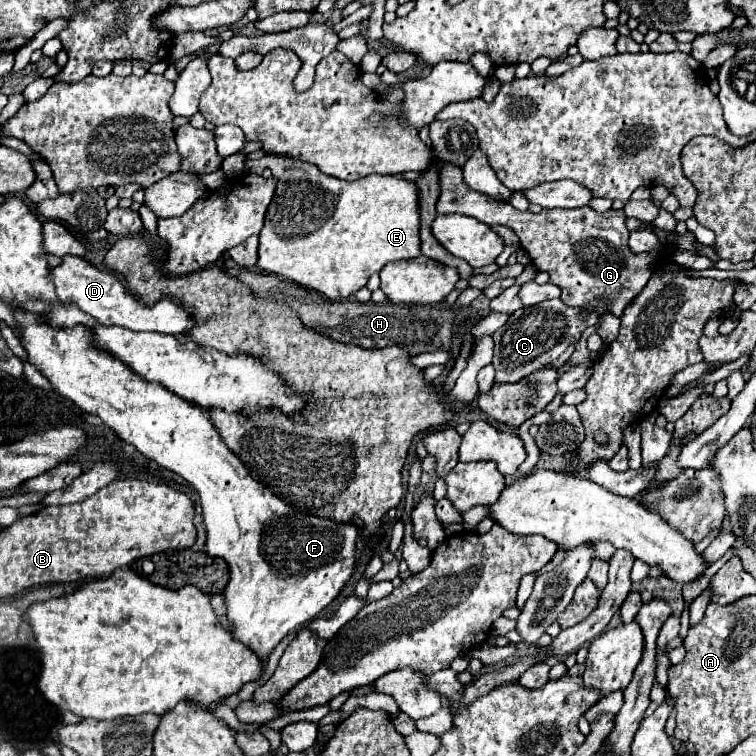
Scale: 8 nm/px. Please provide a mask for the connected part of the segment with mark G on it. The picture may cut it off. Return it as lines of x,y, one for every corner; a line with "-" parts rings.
444,164
440,170
440,198
436,210
438,214
466,214
488,226
502,224
512,228
534,266
548,272
550,282
562,288
560,298
568,306
584,306
596,296
606,296
612,302
610,312
620,318
624,308
642,292
656,266
650,254
630,254
626,214
622,210
598,214
586,206
582,210
542,210
538,214
528,210
520,212
504,200
494,200
492,196
472,190
464,182
462,170
454,164

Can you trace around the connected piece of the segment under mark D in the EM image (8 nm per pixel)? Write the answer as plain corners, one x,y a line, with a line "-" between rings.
66,256
62,266
52,268
52,278
56,284
56,294
64,302
74,302
82,312
94,316
104,326
122,326
128,330
152,330
160,334
180,336
194,328
194,320
184,306
170,298
162,298
152,306
142,304
134,294
130,294
124,284
110,272
90,266
84,258

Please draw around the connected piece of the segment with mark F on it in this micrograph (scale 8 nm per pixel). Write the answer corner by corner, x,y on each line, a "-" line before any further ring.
12,308
12,312
14,312
16,324
18,324
20,330
22,330
22,338
20,338
20,340
22,340
22,346
26,348
26,352
28,352
30,364
34,364
34,366
50,380
50,384
52,384
52,388
54,388
56,392
60,392
64,398
68,398
70,402
74,402
80,410
98,416
98,418
100,418
108,428
112,428
126,444
132,444
138,452
142,452
146,458
154,460
158,466
162,466
162,468
166,468
166,470
170,470
170,472
176,472
178,476
186,478
186,480
198,490
198,494
200,494
200,498
202,498
202,518
204,518
204,526
206,526
206,552
208,552
210,556
224,558
224,560
228,562
228,568
230,568
230,582
228,582
228,586
226,586
226,590
224,590
224,598
226,598
226,606
228,606
228,620
230,620
230,624
232,624
232,634
234,634
236,640
244,642
244,644
250,646
262,660
266,660
268,654
276,648
276,644
278,644
286,634
290,634
292,630
298,630
298,628
306,626
308,622
312,622
312,620
342,592
342,588
348,584
348,580
352,578
352,574
354,574
354,570
356,570
358,528
356,528
352,522
334,522
334,520
330,520
330,518
318,518
318,516
306,514
306,512
296,510
296,508
288,506
286,502
282,502
282,500
280,500
276,494
272,494
266,486
262,486
260,482
256,482
256,480
250,476
248,468
232,454
230,448
224,446
224,442
222,442
216,426
210,422
210,418
204,414
204,410
202,410
200,406
196,406
196,404
192,404
192,402
184,402
184,400
178,398
176,394
170,394
168,390
164,390
164,386
158,386
158,384
152,384
152,382
146,382
146,380
138,378
138,374
134,374
134,372
132,372
128,366
124,366
120,360
116,360
116,358
110,356
110,354
104,354
104,350
98,350
98,348
90,346
90,340
92,340
90,330
86,330
86,328
82,328
82,326
58,330
58,328
48,326
40,316
34,316
34,314
26,312
26,310
16,310
16,308

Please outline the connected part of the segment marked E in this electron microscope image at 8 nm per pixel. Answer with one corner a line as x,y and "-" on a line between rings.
264,156
260,160
246,160
246,168
256,168
256,164
266,164
278,178
270,210
266,212
266,222
260,232
260,258
258,266
268,274
278,274
300,286
322,292
330,300
344,300
366,286
374,272
380,272
388,262
408,260
420,256
420,214
418,214
418,186
402,176
370,174
362,180
348,182
322,174
316,166

